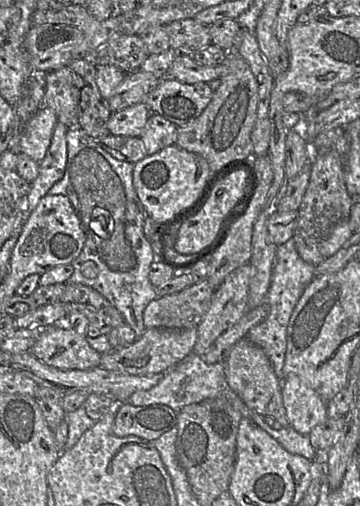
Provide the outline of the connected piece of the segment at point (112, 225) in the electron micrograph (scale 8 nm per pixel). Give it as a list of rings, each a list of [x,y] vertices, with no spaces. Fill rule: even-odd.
[[[70,128],[66,134],[67,163],[63,178],[55,183],[48,191],[48,195],[63,195],[67,197],[86,233],[86,243],[80,255],[70,264],[74,272],[67,282],[83,284],[98,291],[123,315],[124,321],[135,332],[136,338],[140,338],[146,327],[143,321],[143,312],[147,305],[158,298],[156,288],[149,280],[151,264],[156,260],[150,241],[144,235],[144,223],[147,213],[142,206],[134,185],[134,165],[114,158],[99,145],[97,140],[90,137],[81,128]],[[93,261],[98,268],[98,274],[94,278],[86,278],[81,273],[84,262]]]

